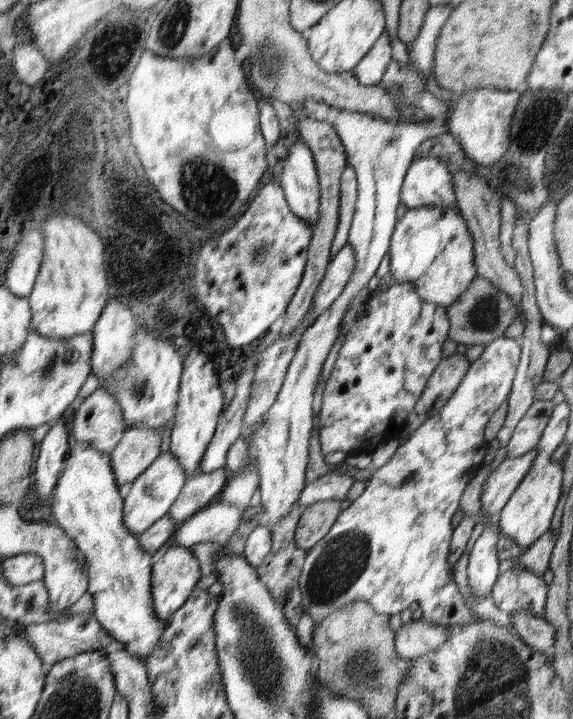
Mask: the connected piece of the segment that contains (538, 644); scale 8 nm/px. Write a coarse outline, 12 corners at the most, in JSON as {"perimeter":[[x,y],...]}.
{"perimeter":[[522,610],[510,614],[514,632],[550,658],[556,630]]}

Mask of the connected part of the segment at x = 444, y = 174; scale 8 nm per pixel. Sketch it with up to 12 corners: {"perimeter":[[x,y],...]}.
{"perimeter":[[439,158],[411,162],[402,204],[457,206],[452,172]]}

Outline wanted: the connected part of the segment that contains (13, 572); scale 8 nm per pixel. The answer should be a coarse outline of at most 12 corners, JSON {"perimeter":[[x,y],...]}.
{"perimeter":[[23,553],[1,563],[3,577],[20,586],[44,576],[40,555]]}

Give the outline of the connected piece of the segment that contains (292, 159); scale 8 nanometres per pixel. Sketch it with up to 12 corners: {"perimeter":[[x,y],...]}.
{"perimeter":[[302,138],[288,151],[281,187],[289,209],[315,226],[318,169]]}

